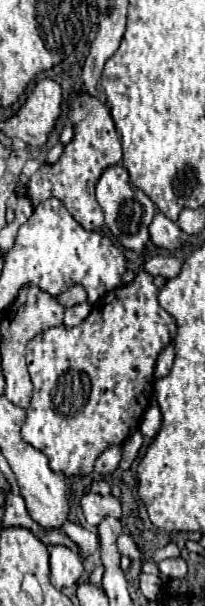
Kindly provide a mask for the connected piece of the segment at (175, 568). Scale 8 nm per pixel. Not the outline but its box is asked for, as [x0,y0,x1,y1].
[158,556,186,578]

